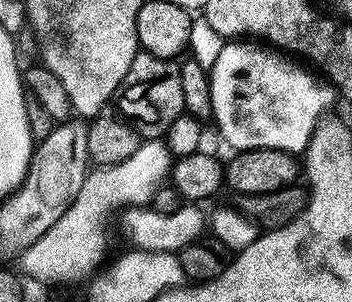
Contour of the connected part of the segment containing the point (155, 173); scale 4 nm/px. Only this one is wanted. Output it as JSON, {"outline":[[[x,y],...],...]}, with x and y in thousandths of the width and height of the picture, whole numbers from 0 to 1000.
{"outline":[[[406,464],[361,533],[259,556],[216,662],[159,725],[148,755],[54,834],[48,894],[114,937],[216,937],[250,921],[295,858],[295,719],[318,685],[423,682],[489,563],[491,513],[469,464]]]}

